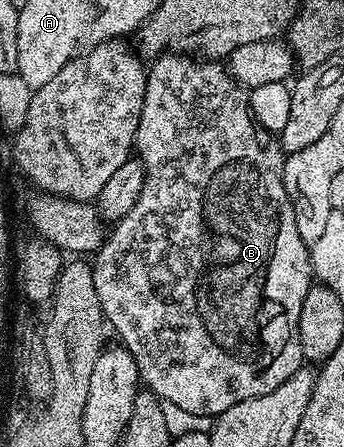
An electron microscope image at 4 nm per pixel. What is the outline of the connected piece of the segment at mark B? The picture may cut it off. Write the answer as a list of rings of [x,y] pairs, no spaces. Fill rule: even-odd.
[[[165,53],[157,55],[151,60],[150,66],[147,68],[148,80],[146,81],[146,97],[142,101],[142,113],[138,121],[138,129],[136,130],[136,142],[134,144],[135,154],[140,160],[140,164],[144,167],[144,188],[138,197],[138,201],[134,201],[134,209],[130,209],[130,213],[126,213],[126,217],[115,220],[116,227],[107,234],[104,243],[100,246],[99,251],[95,252],[94,262],[92,263],[92,272],[94,273],[94,287],[98,289],[98,301],[102,301],[102,313],[104,314],[107,326],[116,330],[116,335],[119,342],[127,349],[134,357],[134,361],[140,370],[140,382],[152,394],[158,396],[161,401],[171,401],[172,404],[180,406],[181,409],[186,409],[186,413],[198,413],[199,415],[211,415],[213,417],[221,415],[226,409],[230,409],[230,405],[238,405],[238,401],[246,401],[247,399],[257,399],[266,393],[274,393],[274,389],[278,389],[278,385],[282,385],[298,370],[305,362],[304,354],[302,353],[302,345],[298,337],[298,317],[302,317],[302,301],[306,297],[306,293],[314,286],[314,276],[312,273],[312,252],[309,244],[302,241],[302,237],[296,228],[294,221],[294,209],[290,197],[284,188],[284,160],[285,152],[282,150],[279,138],[275,134],[262,128],[253,119],[252,111],[249,107],[249,96],[246,94],[245,88],[241,87],[235,79],[232,78],[232,72],[227,66],[220,61],[201,61],[196,57],[189,57],[184,53]]]

